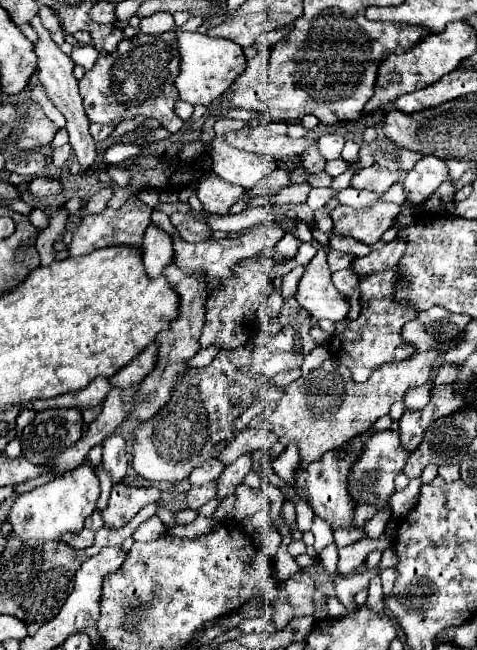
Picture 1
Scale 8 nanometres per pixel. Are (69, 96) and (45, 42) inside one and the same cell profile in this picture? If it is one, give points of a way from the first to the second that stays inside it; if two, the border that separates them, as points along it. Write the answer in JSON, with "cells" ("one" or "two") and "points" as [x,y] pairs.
{"cells":"one","points":[[62,88]]}

